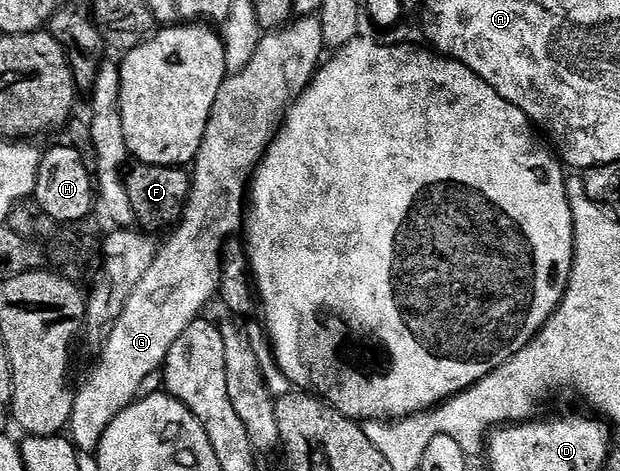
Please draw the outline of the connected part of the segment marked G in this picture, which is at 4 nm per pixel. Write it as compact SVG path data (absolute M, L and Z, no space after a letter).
M297 17L287 26L281 26L279 30L267 31L261 37L257 51L254 52L248 66L236 73L229 73L225 78L218 92L218 100L214 100L214 108L206 124L204 139L190 170L192 190L188 193L184 217L167 235L168 243L157 249L156 259L142 280L139 280L137 286L130 292L121 315L107 331L108 339L104 342L100 363L93 368L88 383L80 391L78 389L75 391L72 400L72 418L68 422L67 429L79 451L83 453L95 451L106 428L110 428L114 416L118 416L118 412L122 412L136 401L142 380L149 376L150 372L163 367L174 340L178 340L178 336L182 336L182 332L186 332L186 328L190 328L190 324L203 315L200 313L207 308L208 301L212 297L214 299L217 297L222 269L222 247L232 240L227 238L234 237L239 230L241 233L246 226L246 199L250 194L250 179L260 161L264 159L269 144L276 139L280 123L288 113L288 107L312 82L312 77L316 75L325 57L324 53L326 54L326 47L319 17Z

